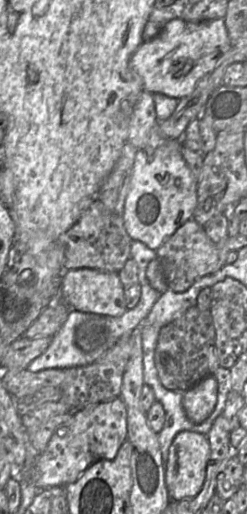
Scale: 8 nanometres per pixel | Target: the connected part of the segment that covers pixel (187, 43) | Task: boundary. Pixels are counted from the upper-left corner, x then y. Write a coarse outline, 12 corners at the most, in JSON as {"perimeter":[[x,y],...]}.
{"perimeter":[[172,19],[129,64],[181,99],[229,49],[224,19]]}

